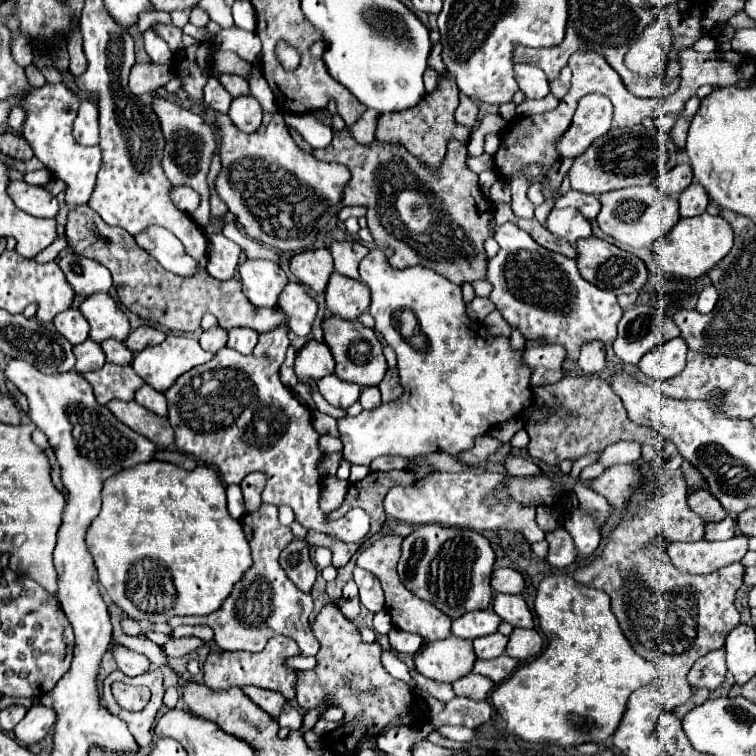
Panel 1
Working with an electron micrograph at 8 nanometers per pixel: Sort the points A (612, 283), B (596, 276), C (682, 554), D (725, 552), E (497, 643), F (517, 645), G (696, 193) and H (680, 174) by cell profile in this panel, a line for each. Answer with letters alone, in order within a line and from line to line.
A B
C D
E
F
G
H

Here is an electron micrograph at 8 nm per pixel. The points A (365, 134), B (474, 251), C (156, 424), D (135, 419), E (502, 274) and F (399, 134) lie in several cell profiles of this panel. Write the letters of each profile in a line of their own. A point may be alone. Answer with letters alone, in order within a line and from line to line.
A
B
C D
E
F

